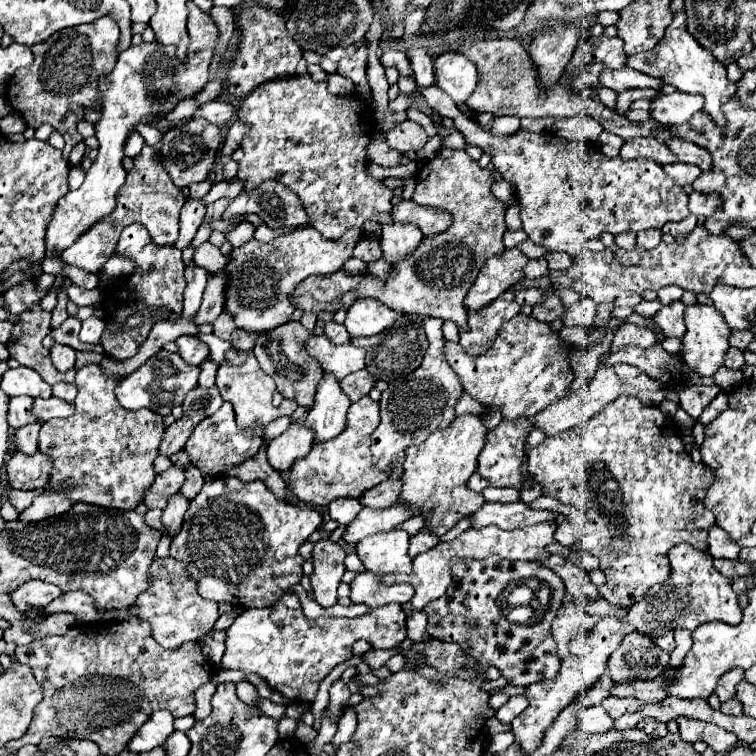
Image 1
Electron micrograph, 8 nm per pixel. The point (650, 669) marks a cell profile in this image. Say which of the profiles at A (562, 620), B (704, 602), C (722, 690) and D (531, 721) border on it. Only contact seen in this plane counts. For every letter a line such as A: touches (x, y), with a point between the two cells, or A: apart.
A: apart
B: touches (643, 634)
C: apart
D: touches (615, 649)

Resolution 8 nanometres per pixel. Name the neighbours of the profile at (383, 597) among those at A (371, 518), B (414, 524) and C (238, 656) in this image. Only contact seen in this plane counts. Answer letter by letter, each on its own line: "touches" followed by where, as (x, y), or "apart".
A: apart
B: apart
C: touches (385, 605)

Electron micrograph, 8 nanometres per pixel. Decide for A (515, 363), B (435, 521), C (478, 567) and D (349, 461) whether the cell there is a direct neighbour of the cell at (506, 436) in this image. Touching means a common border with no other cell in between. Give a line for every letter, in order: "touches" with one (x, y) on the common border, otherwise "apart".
A: touches (516, 418)
B: touches (480, 452)
C: apart
D: apart

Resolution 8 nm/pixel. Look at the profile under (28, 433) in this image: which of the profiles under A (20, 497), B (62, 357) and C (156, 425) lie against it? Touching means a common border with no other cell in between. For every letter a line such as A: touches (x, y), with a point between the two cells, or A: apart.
A: apart
B: apart
C: touches (38, 436)

